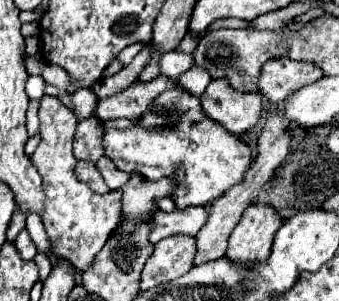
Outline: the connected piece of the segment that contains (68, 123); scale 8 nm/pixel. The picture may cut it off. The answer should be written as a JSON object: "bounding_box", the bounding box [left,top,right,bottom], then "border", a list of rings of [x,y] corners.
{"bounding_box":[31,94,121,270],"border":[[[45,94],[41,98],[39,108],[41,142],[37,150],[33,152],[31,160],[37,166],[41,178],[43,178],[43,212],[41,220],[45,226],[45,232],[51,240],[53,254],[71,260],[73,266],[85,270],[93,258],[95,252],[101,250],[101,246],[107,242],[111,232],[117,228],[121,220],[121,192],[111,190],[105,196],[99,196],[89,190],[87,184],[79,182],[73,168],[77,164],[73,156],[73,139],[77,128],[77,118],[73,112],[57,98]]]}

